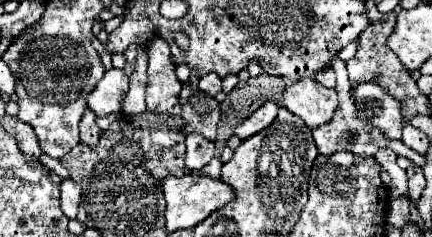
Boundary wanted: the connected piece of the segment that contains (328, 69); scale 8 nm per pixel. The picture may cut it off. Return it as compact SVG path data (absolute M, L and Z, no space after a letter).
M330 63L315 74L315 80L327 88L335 88L335 79L335 72Z

